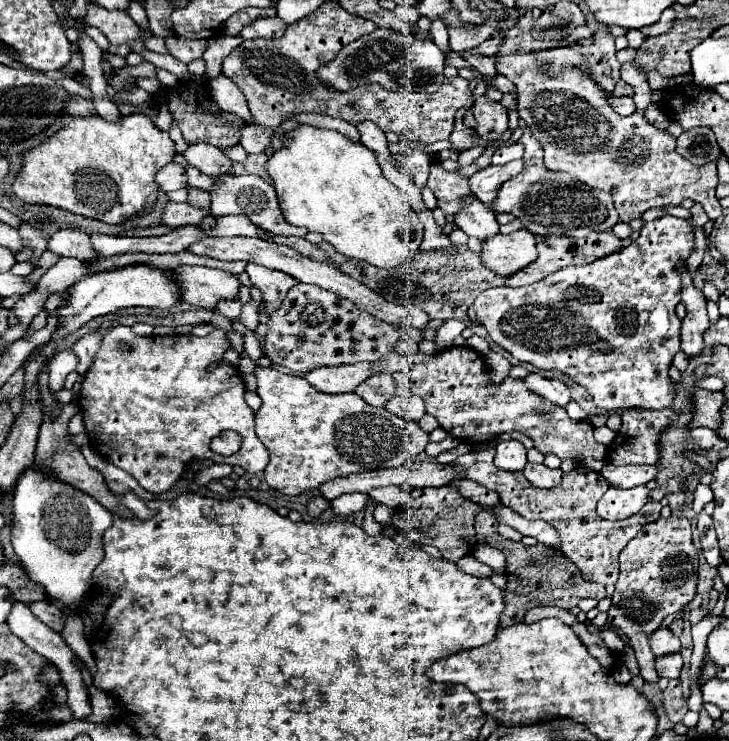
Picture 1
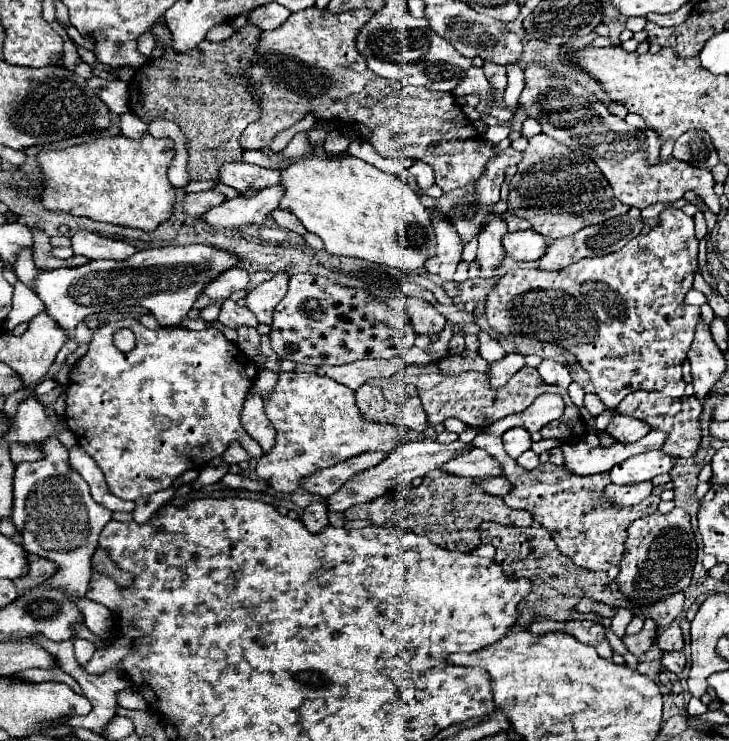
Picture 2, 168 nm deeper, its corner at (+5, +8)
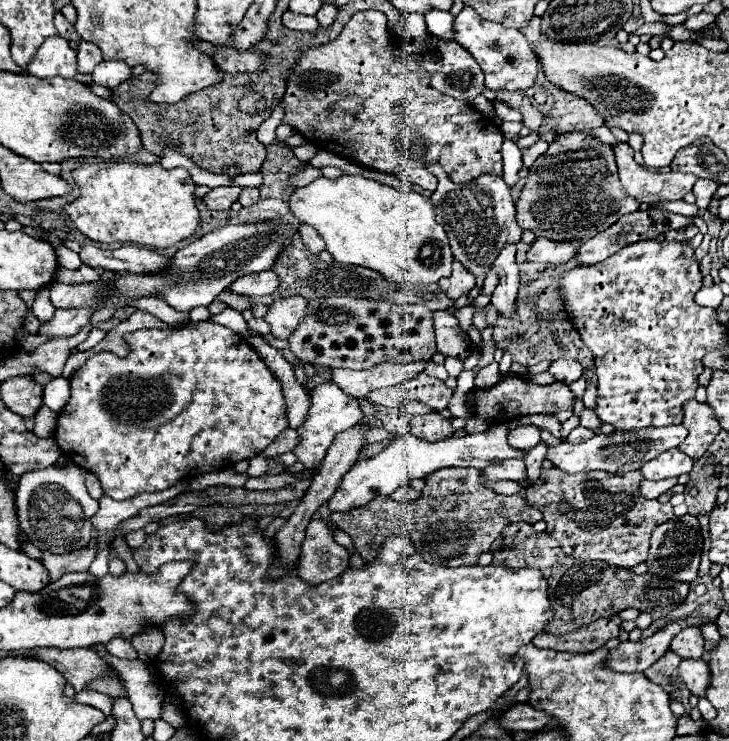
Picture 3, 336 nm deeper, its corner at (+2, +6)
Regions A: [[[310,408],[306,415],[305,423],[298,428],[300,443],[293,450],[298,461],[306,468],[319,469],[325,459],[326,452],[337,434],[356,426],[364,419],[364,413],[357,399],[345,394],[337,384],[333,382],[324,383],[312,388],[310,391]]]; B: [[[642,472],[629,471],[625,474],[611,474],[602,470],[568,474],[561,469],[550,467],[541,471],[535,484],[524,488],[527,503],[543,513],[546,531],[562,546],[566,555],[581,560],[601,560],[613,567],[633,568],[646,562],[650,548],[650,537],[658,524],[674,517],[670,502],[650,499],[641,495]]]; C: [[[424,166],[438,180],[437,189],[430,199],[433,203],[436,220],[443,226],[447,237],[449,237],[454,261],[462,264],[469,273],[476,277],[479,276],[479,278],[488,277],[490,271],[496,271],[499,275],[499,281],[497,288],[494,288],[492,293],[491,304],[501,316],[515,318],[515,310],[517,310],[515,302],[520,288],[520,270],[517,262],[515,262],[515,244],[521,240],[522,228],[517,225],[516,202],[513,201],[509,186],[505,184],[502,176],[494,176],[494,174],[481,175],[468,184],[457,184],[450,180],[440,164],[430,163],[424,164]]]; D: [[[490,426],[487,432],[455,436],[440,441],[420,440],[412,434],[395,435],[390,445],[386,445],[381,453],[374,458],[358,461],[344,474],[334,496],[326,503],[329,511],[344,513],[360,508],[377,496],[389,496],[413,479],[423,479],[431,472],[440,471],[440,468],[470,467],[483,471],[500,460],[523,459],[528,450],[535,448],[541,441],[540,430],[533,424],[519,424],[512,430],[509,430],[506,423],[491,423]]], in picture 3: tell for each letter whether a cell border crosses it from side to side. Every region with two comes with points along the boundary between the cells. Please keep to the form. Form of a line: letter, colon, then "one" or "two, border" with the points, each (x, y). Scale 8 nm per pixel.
A: one
B: one
C: two, border (514, 245), (508, 243), (497, 254), (492, 263), (492, 270)
D: two, border (509, 430), (507, 432), (508, 442), (519, 450), (526, 452)

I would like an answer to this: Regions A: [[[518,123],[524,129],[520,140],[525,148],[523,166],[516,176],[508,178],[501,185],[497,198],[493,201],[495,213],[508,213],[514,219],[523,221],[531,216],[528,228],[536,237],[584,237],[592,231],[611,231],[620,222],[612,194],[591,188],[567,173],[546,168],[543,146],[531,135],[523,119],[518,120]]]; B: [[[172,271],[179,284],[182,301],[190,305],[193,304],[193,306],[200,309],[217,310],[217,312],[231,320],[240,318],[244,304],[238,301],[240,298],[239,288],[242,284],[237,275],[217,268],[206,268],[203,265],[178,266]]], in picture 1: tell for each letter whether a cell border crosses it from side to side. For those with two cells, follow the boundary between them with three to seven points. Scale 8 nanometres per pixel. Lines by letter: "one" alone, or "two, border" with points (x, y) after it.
A: one
B: two, border (237, 301), (232, 299), (222, 300), (215, 307), (216, 309)

